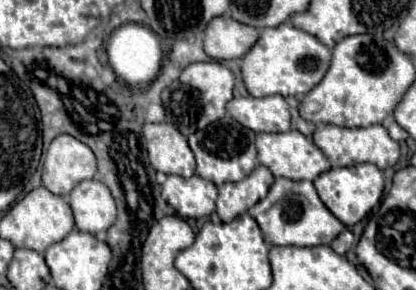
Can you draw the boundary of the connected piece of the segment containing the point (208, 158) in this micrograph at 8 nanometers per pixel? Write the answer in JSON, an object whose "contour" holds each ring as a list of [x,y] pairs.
{"contour":[[[229,114],[217,122],[209,124],[205,130],[191,134],[189,146],[197,160],[197,174],[205,180],[211,180],[217,186],[221,186],[225,182],[239,182],[239,180],[247,178],[251,174],[251,170],[257,166],[255,132],[243,128]]]}

